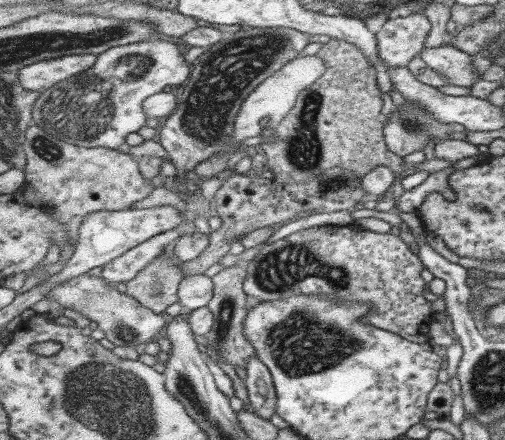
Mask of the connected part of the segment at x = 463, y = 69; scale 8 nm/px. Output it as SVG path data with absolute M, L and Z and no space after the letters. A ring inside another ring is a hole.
M454 46L425 47L420 55L432 70L445 76L449 84L471 88L477 82L472 56Z

